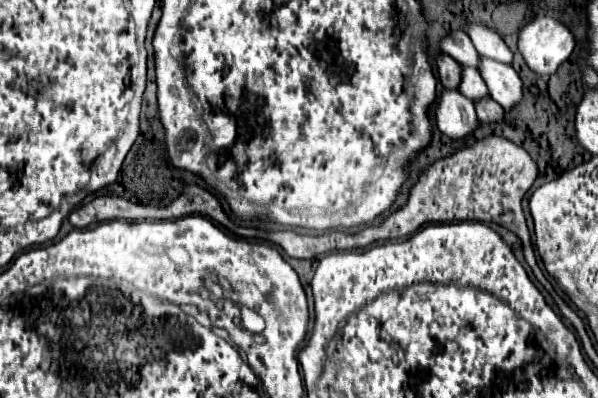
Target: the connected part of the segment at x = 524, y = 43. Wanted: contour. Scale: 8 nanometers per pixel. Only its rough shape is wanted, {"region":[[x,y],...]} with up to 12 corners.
{"region":[[536,16],[518,50],[536,74],[554,74],[574,52],[574,34]]}

